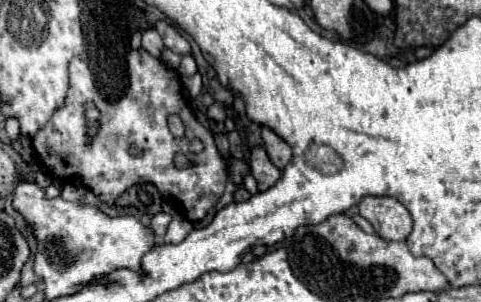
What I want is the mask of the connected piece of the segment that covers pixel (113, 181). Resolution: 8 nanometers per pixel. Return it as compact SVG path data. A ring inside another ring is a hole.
M138 48L128 54L126 72L126 86L118 86L118 100L108 102L96 90L86 62L78 56L72 58L70 88L64 106L54 110L48 124L34 136L34 150L54 176L78 176L84 186L88 186L102 202L114 204L114 200L130 186L138 182L152 182L162 196L176 200L184 208L188 220L202 220L220 200L228 180L226 164L214 144L212 132L206 130L184 104L180 94L180 80L174 68L168 68L164 62L150 56L144 48ZM86 102L92 102L100 112L100 128L94 136L88 136L88 122L84 116ZM168 114L184 116L186 134L182 138L174 138L170 134L166 124ZM192 138L200 138L204 142L202 154L188 152L188 142ZM128 146L140 146L144 154L140 154L140 158L132 158L132 154L128 154ZM176 152L184 152L190 158L192 166L182 170L176 168Z

